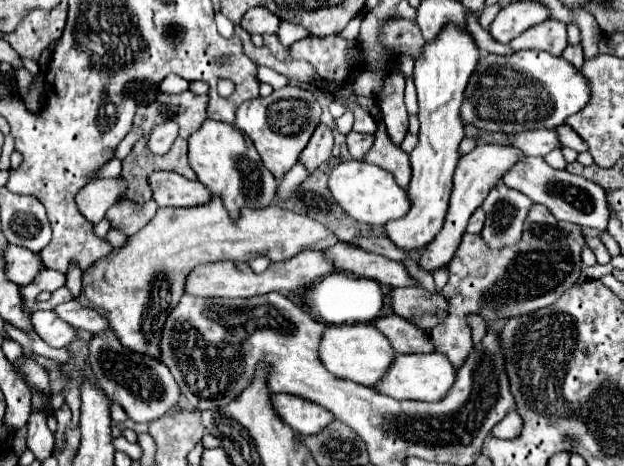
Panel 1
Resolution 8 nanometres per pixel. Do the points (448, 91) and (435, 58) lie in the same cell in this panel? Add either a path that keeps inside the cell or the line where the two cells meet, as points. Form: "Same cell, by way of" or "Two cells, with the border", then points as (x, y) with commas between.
Same cell, by way of (448, 89)

